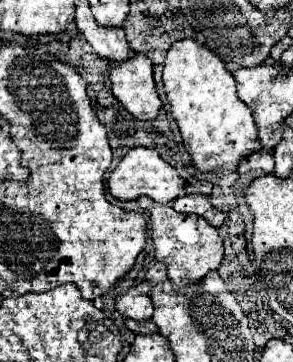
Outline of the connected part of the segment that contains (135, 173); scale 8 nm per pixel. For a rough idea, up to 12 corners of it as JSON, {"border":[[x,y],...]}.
{"border":[[132,147],[108,177],[122,201],[170,203],[184,179],[152,147]]}

